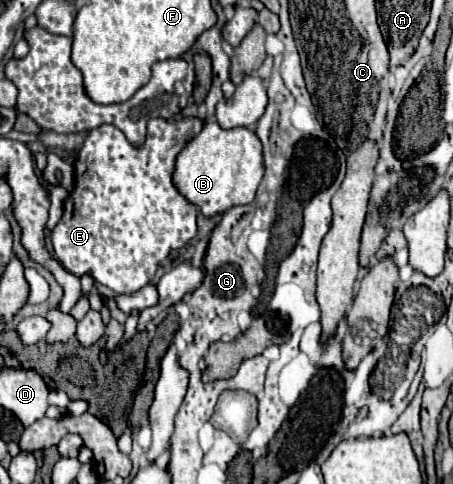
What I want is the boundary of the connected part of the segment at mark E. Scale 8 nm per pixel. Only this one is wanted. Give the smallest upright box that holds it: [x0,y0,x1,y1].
[52,117,204,293]

